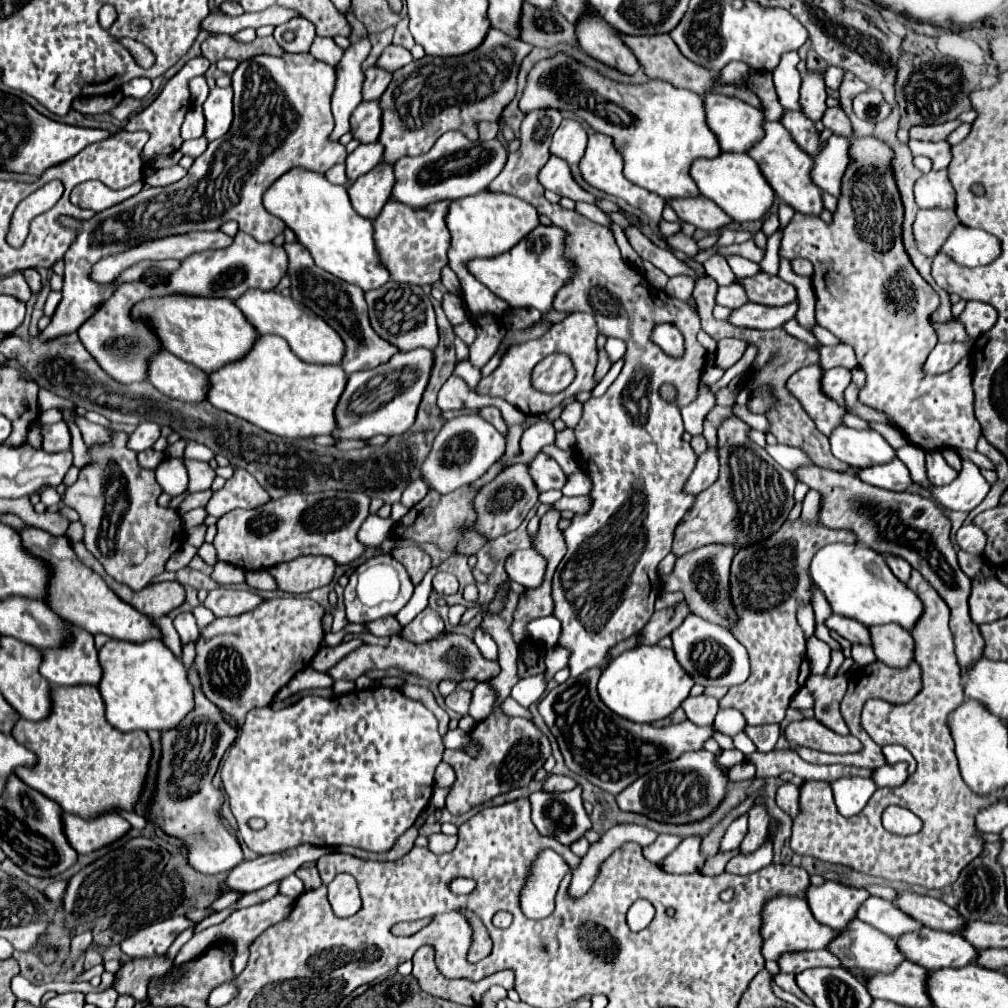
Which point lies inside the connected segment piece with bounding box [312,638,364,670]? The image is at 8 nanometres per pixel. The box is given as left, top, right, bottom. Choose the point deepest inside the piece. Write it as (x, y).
(327, 656)

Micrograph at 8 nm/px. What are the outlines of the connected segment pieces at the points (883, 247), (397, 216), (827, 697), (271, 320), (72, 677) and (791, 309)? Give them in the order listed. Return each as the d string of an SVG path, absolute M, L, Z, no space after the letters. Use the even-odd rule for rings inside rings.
M840 106L826 108L822 122L850 140L854 162L846 168L834 222L828 226L816 216L796 212L784 228L780 256L806 258L814 264L816 322L854 348L858 364L870 376L860 390L864 404L884 410L904 432L906 440L922 450L948 446L976 450L982 429L974 416L970 356L966 355L950 372L940 376L926 376L920 370L926 356L938 344L930 324L938 296L916 272L902 248L902 202L888 168L892 150L876 138L852 138L850 120Z
M390 200L390 206L382 208L374 220L374 240L392 280L418 286L436 284L440 280L440 268L446 264L446 252L450 248L450 232L446 228L450 202L452 200L440 200L428 208L410 208L408 204Z
M812 674L806 680L806 688L814 696L814 718L824 724L830 730L836 730L838 734L848 734L848 728L840 716L840 700L846 694L848 678L844 674L836 678L826 678Z
M248 290L240 300L236 300L236 306L244 312L244 316L254 324L254 328L260 334L282 336L290 344L292 352L308 364L320 364L320 366L340 364L346 354L346 344L340 338L340 334L330 324L326 324L320 316L316 316L310 308L298 304L290 296L286 298L278 292Z
M76 628L76 640L72 642L72 648L44 652L40 672L52 686L98 686L102 680L102 668L98 664L98 652L94 648L92 634Z
M798 300L786 304L786 306L760 306L760 304L744 304L742 308L736 308L730 314L730 322L744 328L756 328L756 330L772 330L778 326L784 326L788 320L794 318L798 310Z

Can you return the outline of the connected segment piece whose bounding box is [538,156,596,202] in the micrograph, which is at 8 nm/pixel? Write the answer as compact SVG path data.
M550 156L548 158L548 162L538 172L538 182L546 190L552 190L552 192L556 192L560 196L568 196L572 200L584 200L584 202L594 202L596 200L590 192L586 192L574 180L568 162L562 160L562 158L558 158L558 156Z

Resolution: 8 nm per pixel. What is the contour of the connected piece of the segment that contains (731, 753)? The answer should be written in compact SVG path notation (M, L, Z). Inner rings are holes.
M734 748L734 750L724 750L724 752L722 752L722 762L718 762L718 764L726 766L726 768L732 768L734 764L738 764L738 762L742 762L742 760L744 760L744 754Z

